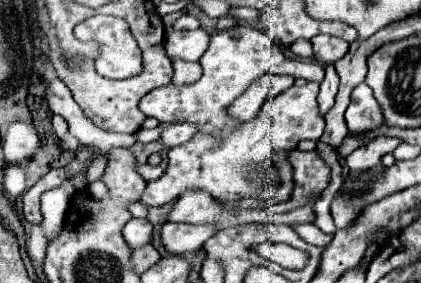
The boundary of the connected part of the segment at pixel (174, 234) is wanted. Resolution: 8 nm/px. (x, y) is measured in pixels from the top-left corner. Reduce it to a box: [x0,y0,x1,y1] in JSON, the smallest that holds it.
[162,222,216,254]

